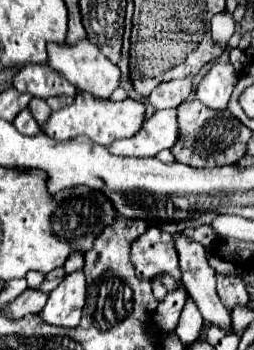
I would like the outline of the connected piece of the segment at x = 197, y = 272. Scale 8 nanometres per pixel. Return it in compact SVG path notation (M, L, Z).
M175 236L175 246L187 294L209 324L219 326L229 334L233 330L231 312L221 304L215 292L215 270L207 264L205 248L195 240L181 236Z

